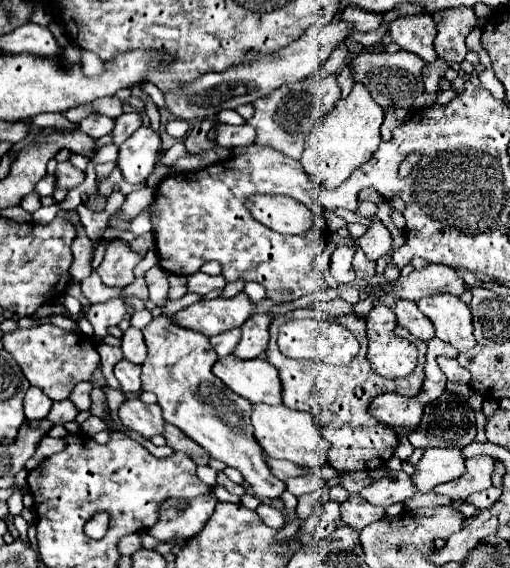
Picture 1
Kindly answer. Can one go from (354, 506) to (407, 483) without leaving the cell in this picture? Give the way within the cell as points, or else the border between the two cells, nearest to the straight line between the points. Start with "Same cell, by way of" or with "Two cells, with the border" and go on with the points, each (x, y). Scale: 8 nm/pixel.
Two cells, with the border (361, 494), (367, 501), (370, 501), (372, 504), (380, 505), (385, 508)

